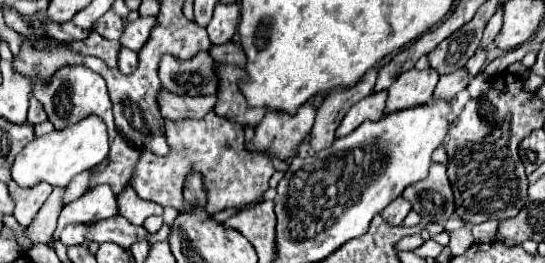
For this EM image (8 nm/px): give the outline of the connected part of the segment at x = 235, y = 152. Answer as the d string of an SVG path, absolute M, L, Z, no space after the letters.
M208 112L202 120L164 120L164 136L170 152L166 156L142 152L132 172L130 186L142 200L156 202L164 208L172 206L178 212L192 212L194 206L186 204L182 196L184 180L190 172L202 174L206 192L204 210L208 214L254 202L268 190L268 180L274 174L272 160L264 154L250 154L244 150L244 128L240 124Z

